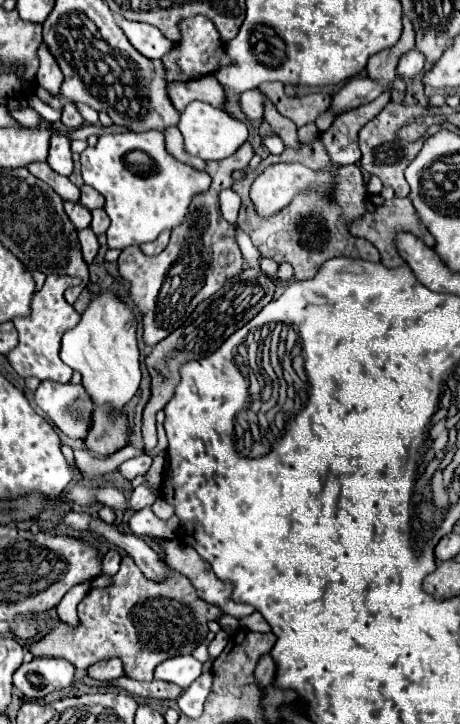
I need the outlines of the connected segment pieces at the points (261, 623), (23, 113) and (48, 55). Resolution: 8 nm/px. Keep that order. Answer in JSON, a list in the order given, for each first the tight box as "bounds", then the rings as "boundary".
[{"bounds":[240,612,270,632],"boundary":[[[252,612],[250,616],[242,618],[242,620],[240,620],[240,626],[248,628],[248,630],[252,630],[252,632],[270,632],[270,626],[268,626],[268,622],[262,618],[260,612]]]},{"bounds":[10,108,40,128],"boundary":[[[22,108],[22,110],[10,110],[10,114],[22,124],[22,126],[26,126],[26,128],[30,128],[30,126],[38,126],[40,124],[40,114],[34,110],[34,108]]]},{"bounds":[38,44,64,94],"boundary":[[[40,44],[40,48],[38,48],[38,60],[40,60],[38,86],[50,90],[52,94],[58,94],[60,92],[60,84],[64,80],[64,74],[60,72],[60,66],[56,64],[56,58],[52,56],[52,52],[48,50],[46,44]]]}]

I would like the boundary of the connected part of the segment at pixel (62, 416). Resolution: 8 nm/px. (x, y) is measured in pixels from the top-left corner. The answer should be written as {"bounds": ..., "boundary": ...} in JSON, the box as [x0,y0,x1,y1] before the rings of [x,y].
{"bounds":[34,382,94,440],"boundary":[[[40,382],[34,392],[34,400],[66,436],[76,440],[84,438],[84,432],[88,432],[90,414],[94,410],[94,404],[88,400],[84,388],[74,384]]]}

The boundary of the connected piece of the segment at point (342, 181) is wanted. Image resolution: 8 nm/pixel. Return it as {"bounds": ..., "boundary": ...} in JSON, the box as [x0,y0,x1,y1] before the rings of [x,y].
{"bounds":[232,138,380,280],"boundary":[[[316,138],[312,144],[302,146],[298,152],[294,150],[284,150],[282,156],[268,156],[260,162],[260,166],[256,170],[248,170],[246,178],[242,182],[232,184],[232,190],[242,198],[242,216],[244,222],[240,222],[240,226],[244,228],[244,232],[252,238],[254,246],[260,250],[260,254],[264,258],[272,258],[276,262],[288,262],[292,264],[296,278],[298,280],[308,280],[312,276],[316,276],[316,272],[320,270],[320,266],[328,260],[328,258],[336,258],[336,256],[346,256],[346,258],[362,258],[368,262],[380,262],[380,252],[364,238],[356,238],[350,232],[350,224],[356,222],[358,218],[362,218],[366,214],[366,182],[362,178],[362,172],[356,164],[352,166],[344,166],[336,170],[336,184],[332,190],[332,202],[324,202],[320,196],[312,194],[312,196],[298,196],[296,200],[292,200],[292,204],[288,208],[284,208],[284,212],[278,212],[274,218],[258,218],[250,200],[248,200],[248,188],[254,182],[254,178],[258,176],[258,172],[262,172],[264,168],[268,168],[274,162],[300,162],[304,166],[310,166],[312,170],[320,170],[322,166],[330,168],[330,160],[320,144],[320,138]]]}

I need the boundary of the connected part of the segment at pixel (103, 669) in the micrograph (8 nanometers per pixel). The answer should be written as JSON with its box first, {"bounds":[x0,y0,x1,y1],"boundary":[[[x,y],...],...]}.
{"bounds":[88,658,124,682],"boundary":[[[112,658],[110,662],[96,662],[96,664],[92,664],[88,668],[88,676],[98,678],[98,680],[104,680],[104,682],[116,680],[122,674],[124,674],[124,668],[122,668],[120,660],[116,660],[116,658]]]}

